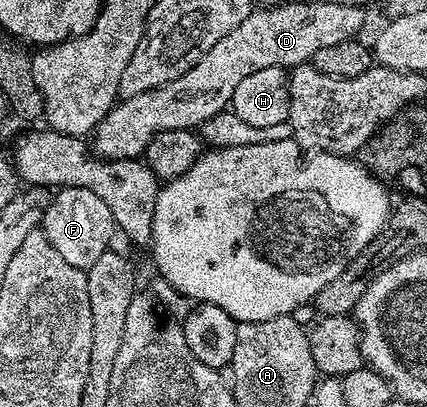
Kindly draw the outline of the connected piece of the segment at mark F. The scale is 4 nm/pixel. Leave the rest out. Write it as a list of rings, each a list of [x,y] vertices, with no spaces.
[[[61,188],[49,199],[42,230],[50,246],[54,246],[54,250],[58,250],[70,266],[87,270],[98,262],[98,258],[102,258],[104,252],[109,251],[111,244],[108,243],[117,226],[110,214],[110,206],[106,206],[98,194],[85,188]]]

